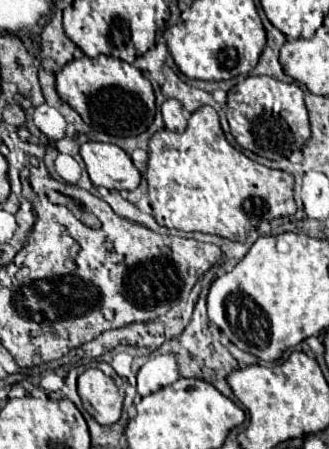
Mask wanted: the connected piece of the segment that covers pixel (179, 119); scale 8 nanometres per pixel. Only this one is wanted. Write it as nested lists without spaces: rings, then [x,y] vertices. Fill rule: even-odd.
[[[166,99],[162,105],[162,117],[164,125],[172,131],[184,131],[186,129],[186,115],[184,107],[178,99]]]

